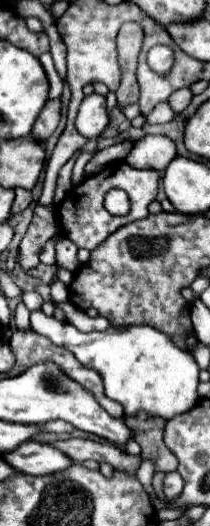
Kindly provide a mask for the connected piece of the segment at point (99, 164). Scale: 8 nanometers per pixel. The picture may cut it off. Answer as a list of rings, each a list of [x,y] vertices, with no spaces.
[[[133,139],[120,142],[113,146],[99,150],[85,166],[85,176],[93,176],[97,174],[101,168],[105,168],[105,164],[112,164],[116,161],[122,161],[129,154],[134,144]]]

